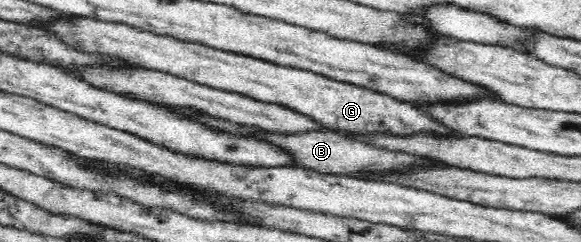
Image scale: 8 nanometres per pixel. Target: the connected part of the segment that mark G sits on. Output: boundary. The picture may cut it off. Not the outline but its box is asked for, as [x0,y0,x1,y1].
[39,18,465,139]

